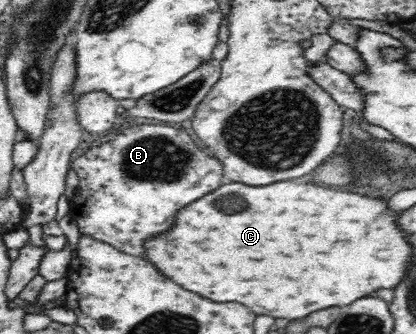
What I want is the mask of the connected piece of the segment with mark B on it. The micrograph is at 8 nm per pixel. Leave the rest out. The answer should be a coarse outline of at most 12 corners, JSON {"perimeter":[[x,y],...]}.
{"perimeter":[[125,126],[70,164],[80,234],[143,259],[224,182],[183,129]]}

